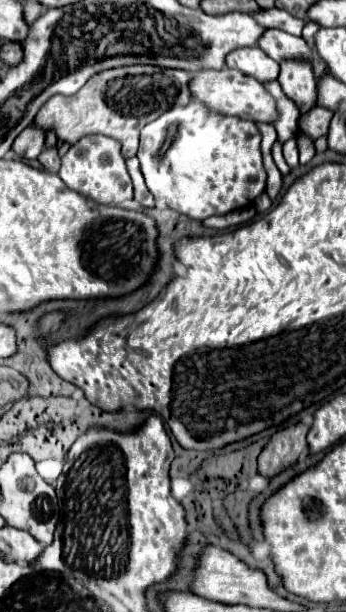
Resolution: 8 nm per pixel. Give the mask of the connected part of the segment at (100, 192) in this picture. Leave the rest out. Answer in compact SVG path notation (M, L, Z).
M87 135L81 141L77 141L63 157L61 157L61 169L59 177L63 183L85 195L87 199L93 199L97 203L107 205L121 205L123 201L133 197L133 185L131 177L125 169L125 159L121 157L121 143L107 135Z

